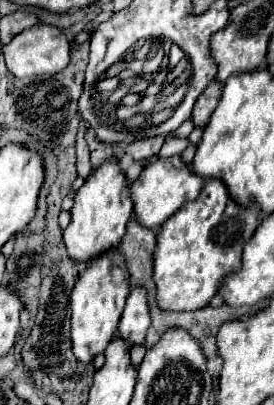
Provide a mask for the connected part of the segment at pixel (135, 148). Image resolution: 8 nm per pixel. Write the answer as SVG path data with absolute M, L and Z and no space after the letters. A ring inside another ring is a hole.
M155 136L155 138L137 140L137 142L129 144L129 146L125 148L125 152L127 152L131 158L135 158L135 160L147 160L147 158L159 154L159 150L161 150L161 146L163 146L163 140L165 140L165 136Z

